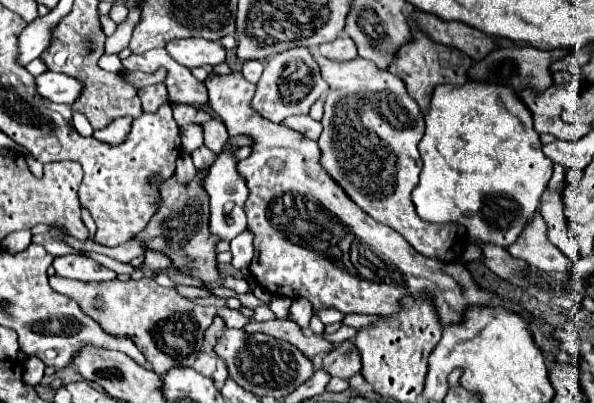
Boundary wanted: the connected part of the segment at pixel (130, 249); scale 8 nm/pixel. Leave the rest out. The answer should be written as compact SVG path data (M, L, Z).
M70 235L65 236L64 240L69 246L77 251L93 251L123 263L129 263L134 257L142 255L146 250L145 245L137 240L130 240L116 247L101 246L95 244L90 239L81 242Z

